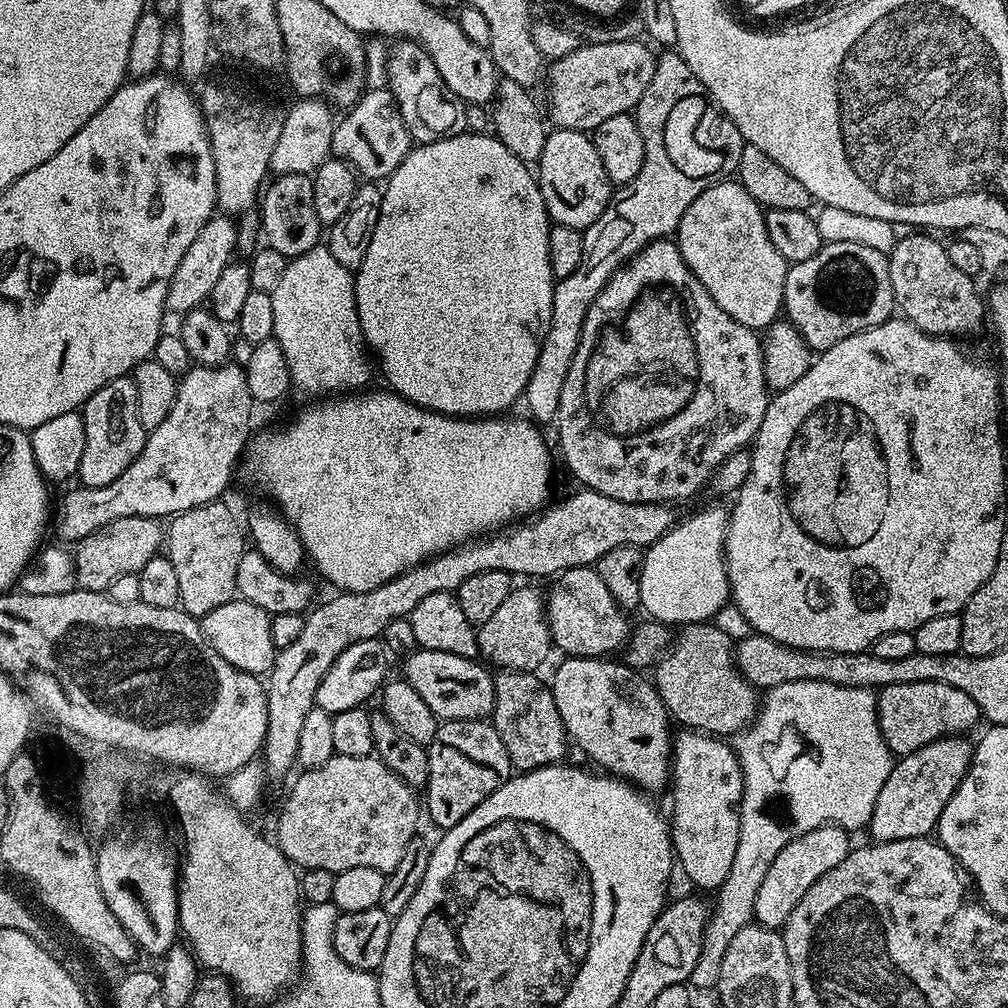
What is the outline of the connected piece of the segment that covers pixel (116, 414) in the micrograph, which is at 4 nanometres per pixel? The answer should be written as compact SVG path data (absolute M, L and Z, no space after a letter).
M131 375L119 376L102 386L82 406L86 426L86 446L82 450L82 462L78 480L83 487L110 486L142 454L146 433L138 419L138 390Z

